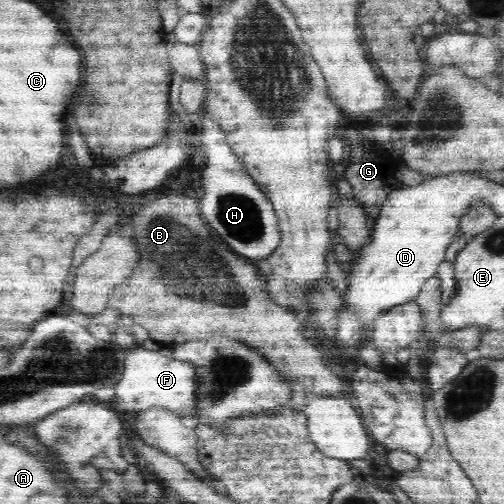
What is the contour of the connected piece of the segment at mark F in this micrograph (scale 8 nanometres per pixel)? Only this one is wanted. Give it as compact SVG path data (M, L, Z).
M140 345L134 350L128 350L127 354L128 356L124 360L124 372L122 372L118 384L114 386L115 396L113 399L117 402L114 408L132 410L135 413L149 408L160 407L171 410L176 416L196 416L198 414L198 397L196 397L198 383L196 383L196 368L194 368L194 364L164 358L158 352L140 348Z

